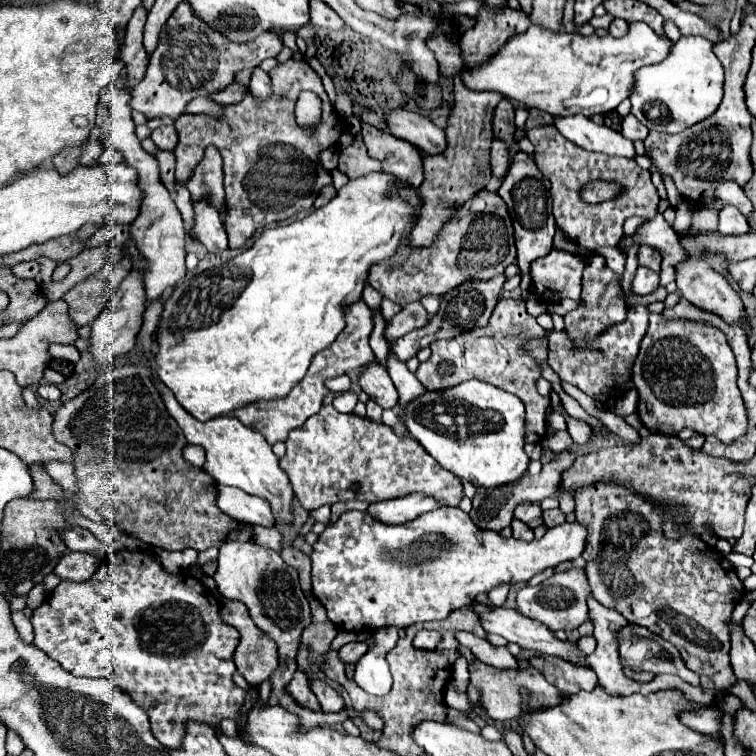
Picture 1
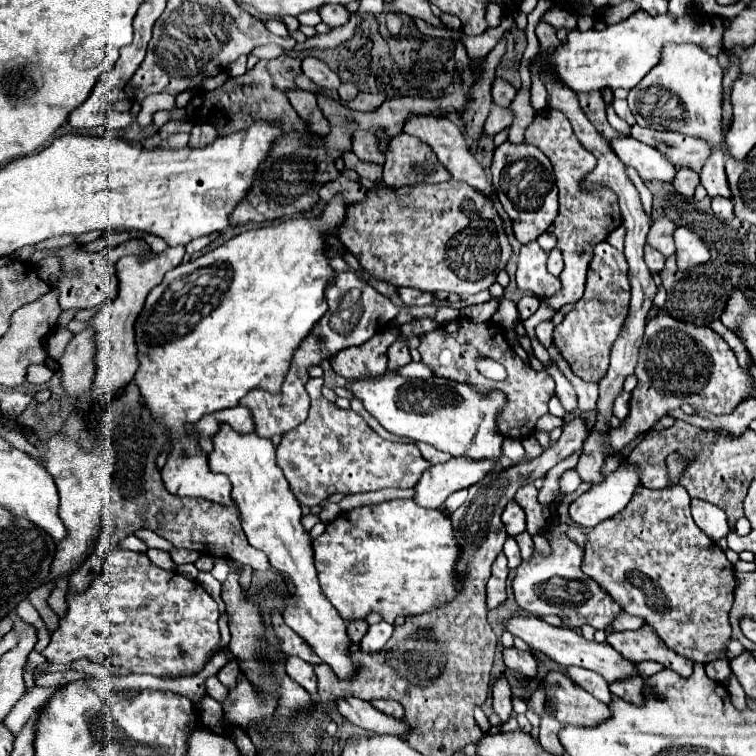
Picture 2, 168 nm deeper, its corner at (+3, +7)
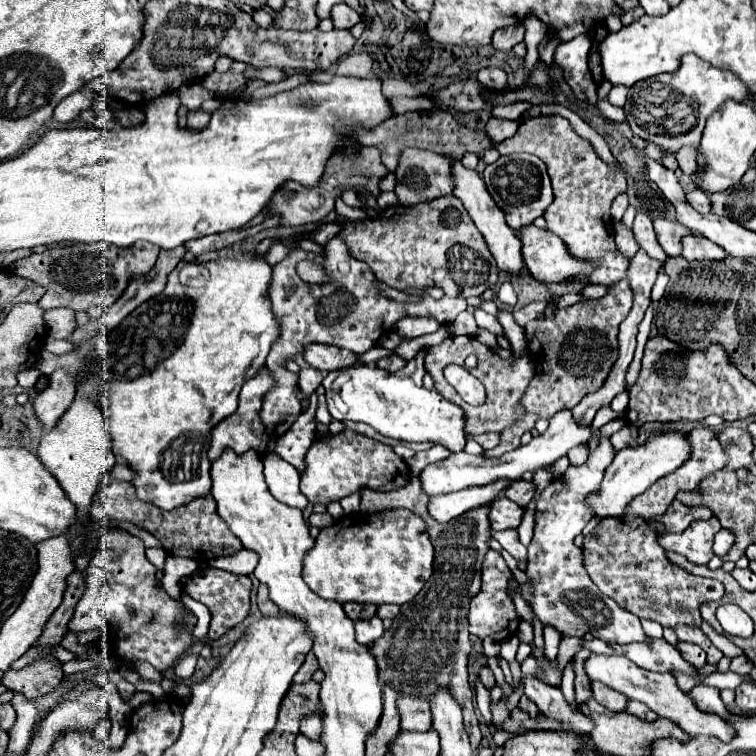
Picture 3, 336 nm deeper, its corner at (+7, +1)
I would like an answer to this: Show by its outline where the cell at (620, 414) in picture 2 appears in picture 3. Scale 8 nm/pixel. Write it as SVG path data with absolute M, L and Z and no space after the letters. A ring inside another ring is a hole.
M601 437L601 443L597 449L589 451L589 461L581 467L573 467L569 465L569 469L565 471L563 477L555 479L539 497L537 507L535 507L535 535L531 545L527 547L527 569L525 575L529 577L529 583L519 585L519 593L525 599L525 603L531 607L531 611L539 617L539 621L543 625L553 625L561 635L577 635L583 637L585 633L595 635L597 639L603 639L607 643L631 643L631 641L645 641L649 643L649 637L643 633L639 617L625 611L623 607L619 607L613 599L609 599L607 595L603 595L597 585L585 575L585 569L581 565L581 549L575 547L573 539L577 535L581 535L583 527L587 525L587 521L591 521L591 511L585 507L585 497L593 491L599 489L601 479L605 469L609 467L609 463L613 461L613 455L617 451L613 449L609 437Z

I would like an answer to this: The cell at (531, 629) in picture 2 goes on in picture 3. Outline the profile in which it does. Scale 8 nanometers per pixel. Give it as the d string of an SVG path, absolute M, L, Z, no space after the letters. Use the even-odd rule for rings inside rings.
M595 653L585 661L585 673L589 673L589 679L601 681L603 685L607 685L611 689L621 691L621 695L625 695L627 699L635 699L635 701L645 703L659 717L665 717L665 719L677 723L689 735L715 735L721 741L729 741L735 733L721 717L701 713L695 707L695 703L677 687L675 677L669 673L647 671L643 667L637 667L631 659L625 659L619 655L595 655Z

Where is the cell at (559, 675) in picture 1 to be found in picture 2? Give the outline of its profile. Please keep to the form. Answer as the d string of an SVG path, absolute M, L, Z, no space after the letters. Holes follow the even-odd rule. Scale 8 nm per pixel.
M569 667L569 677L573 681L577 681L577 685L581 685L585 691L593 693L593 697L597 697L603 703L611 703L611 691L607 681L599 675L593 673L589 669L581 669L581 667Z

